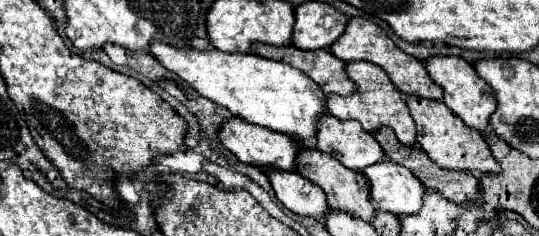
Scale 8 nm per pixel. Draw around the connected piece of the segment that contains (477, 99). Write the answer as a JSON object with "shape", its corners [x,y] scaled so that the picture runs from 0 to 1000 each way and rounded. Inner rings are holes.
{"shape":[[[807,237],[788,263],[796,322],[822,373],[822,432],[870,534],[885,559],[896,559],[907,534],[907,500],[922,458],[915,373],[881,305],[881,288],[852,237]]]}

